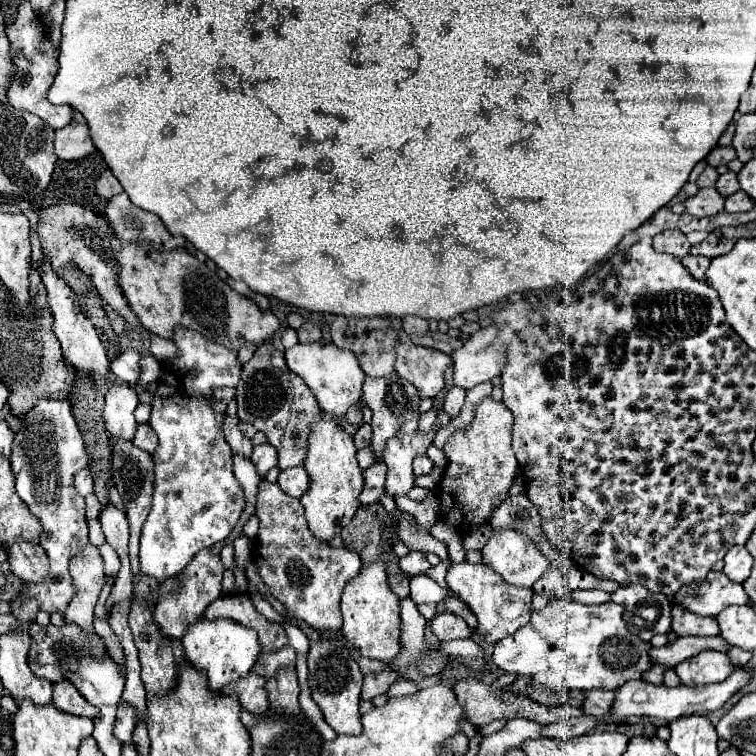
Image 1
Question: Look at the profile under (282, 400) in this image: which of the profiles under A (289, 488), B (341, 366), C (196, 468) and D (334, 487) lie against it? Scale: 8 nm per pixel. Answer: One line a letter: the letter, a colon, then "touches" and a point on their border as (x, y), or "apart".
A: touches (291, 467)
B: touches (302, 379)
C: touches (239, 375)
D: touches (308, 437)

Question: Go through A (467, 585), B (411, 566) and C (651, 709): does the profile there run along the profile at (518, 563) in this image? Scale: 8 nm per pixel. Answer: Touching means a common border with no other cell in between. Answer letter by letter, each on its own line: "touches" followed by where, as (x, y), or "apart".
A: touches (503, 577)
B: apart
C: apart

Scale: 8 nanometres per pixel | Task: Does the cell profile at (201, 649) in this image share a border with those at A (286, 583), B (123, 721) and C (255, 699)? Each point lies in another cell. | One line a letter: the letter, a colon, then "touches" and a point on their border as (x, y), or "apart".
A: apart
B: apart
C: touches (234, 680)

